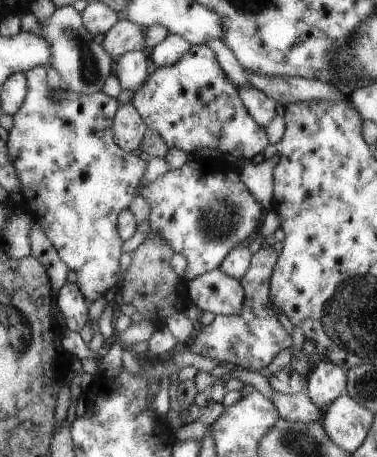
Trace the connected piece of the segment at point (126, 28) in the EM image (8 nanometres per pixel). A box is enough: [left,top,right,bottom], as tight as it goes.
[103,19,146,58]

